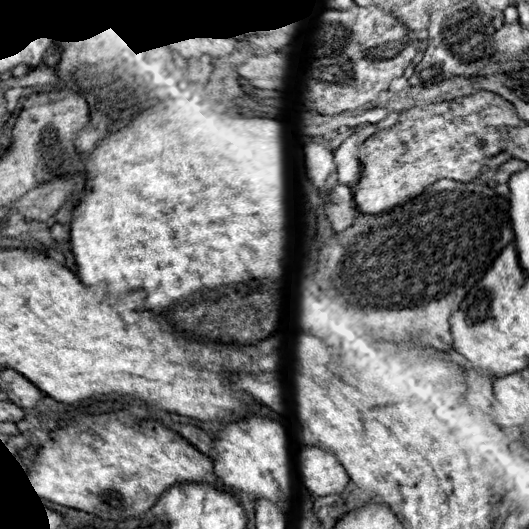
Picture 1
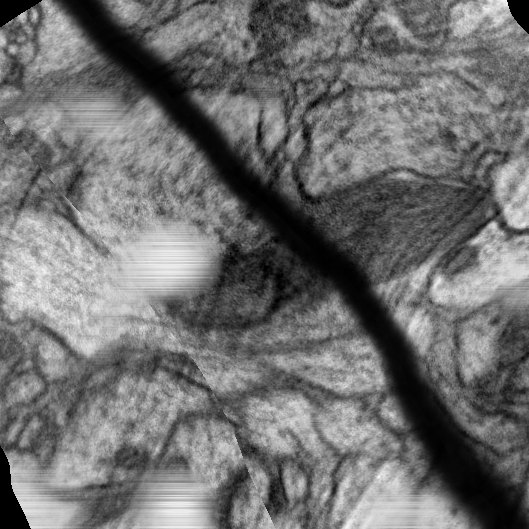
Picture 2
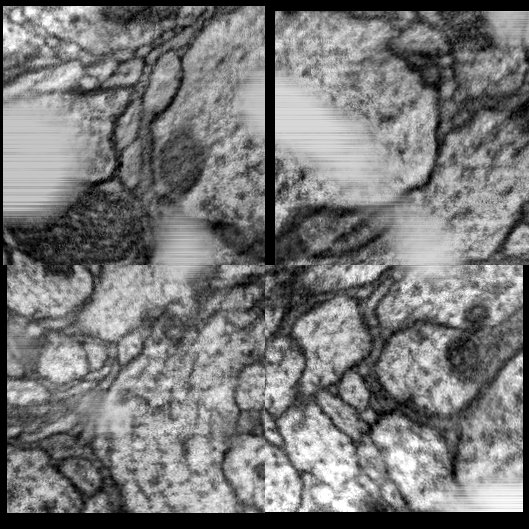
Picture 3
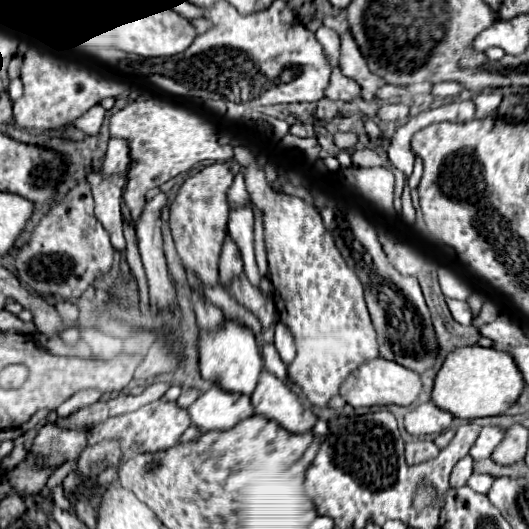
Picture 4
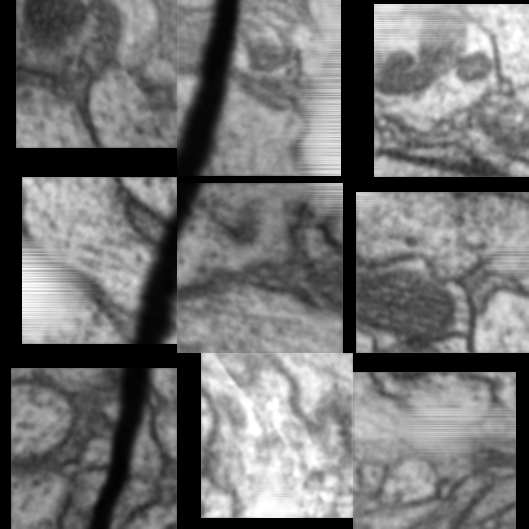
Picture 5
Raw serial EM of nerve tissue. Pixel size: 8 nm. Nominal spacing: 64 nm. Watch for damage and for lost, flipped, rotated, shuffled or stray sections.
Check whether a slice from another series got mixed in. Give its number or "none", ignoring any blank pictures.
4

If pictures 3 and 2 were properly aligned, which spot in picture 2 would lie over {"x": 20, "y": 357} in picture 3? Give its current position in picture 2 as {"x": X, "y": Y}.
{"x": 527, "y": 325}

